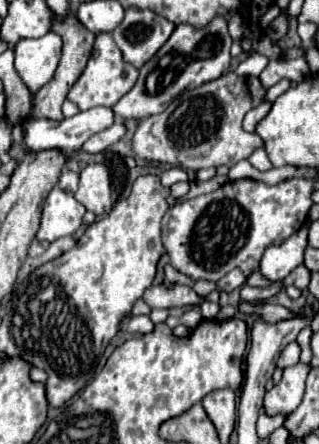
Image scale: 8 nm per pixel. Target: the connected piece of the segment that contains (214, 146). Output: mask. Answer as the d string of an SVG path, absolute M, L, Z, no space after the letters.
M226 72L212 82L182 92L162 114L140 120L132 138L132 150L146 162L180 166L184 170L200 170L212 166L232 168L240 160L248 158L256 148L262 148L260 136L242 128L242 118L248 110L262 102L264 92L266 90L258 78Z

